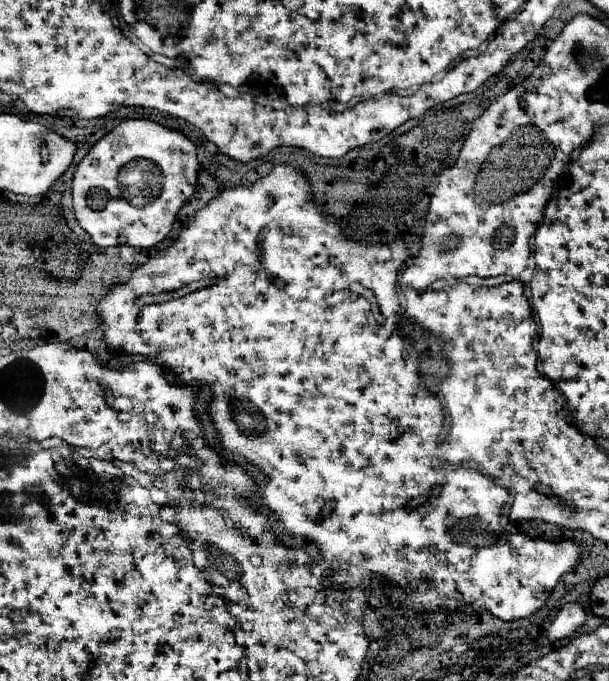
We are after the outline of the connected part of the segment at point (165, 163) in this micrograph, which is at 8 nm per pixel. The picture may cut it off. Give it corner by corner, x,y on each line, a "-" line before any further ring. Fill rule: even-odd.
124,120
76,166
74,212
96,246
118,246
128,240
128,246
152,248
172,230
182,204
194,194
196,178
196,146
184,134
148,120
-
134,160
148,160
148,168
136,168
136,178
124,180
122,186
118,174

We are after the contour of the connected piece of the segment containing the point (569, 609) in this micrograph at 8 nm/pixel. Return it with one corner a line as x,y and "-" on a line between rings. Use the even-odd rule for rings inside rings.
578,602
562,606
562,610
556,614
554,622
548,628
548,640
556,642
562,638
572,636
582,624
586,622
586,612

